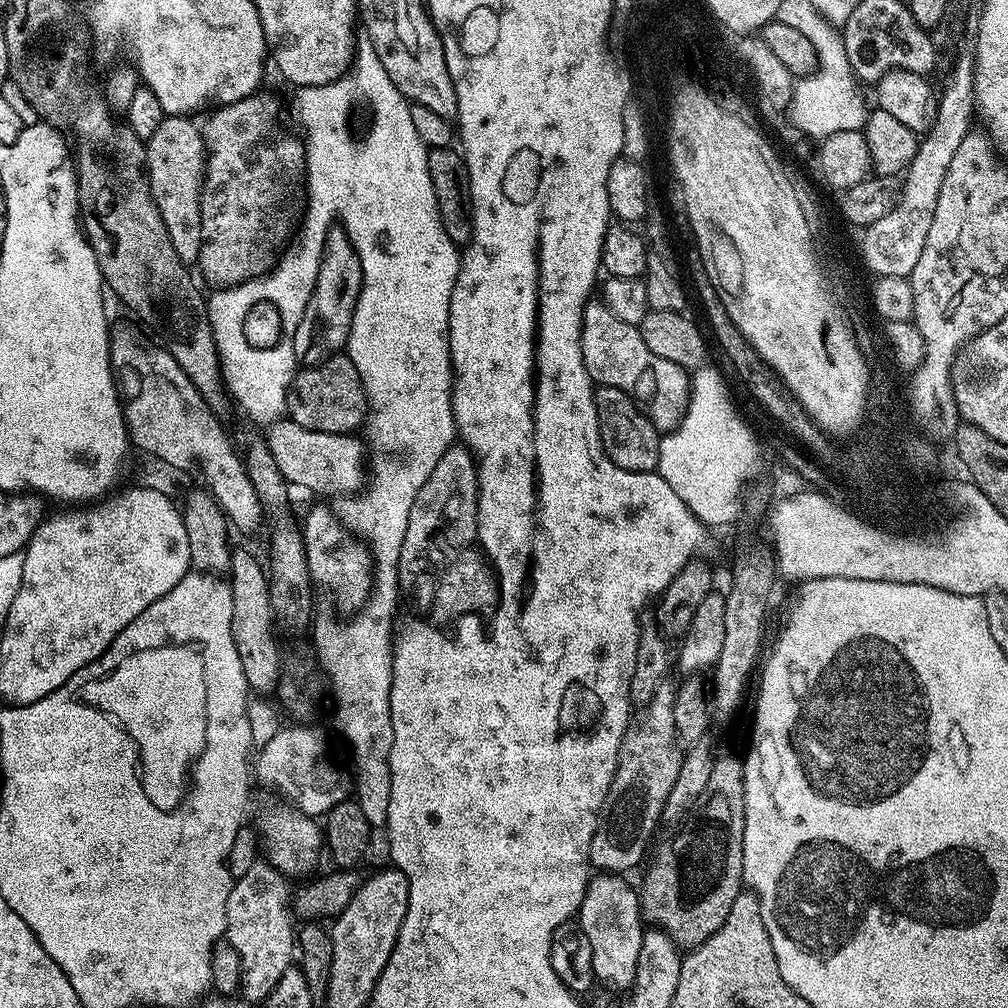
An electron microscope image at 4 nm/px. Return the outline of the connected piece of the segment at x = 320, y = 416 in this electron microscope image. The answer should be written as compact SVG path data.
M347 354L340 356L329 355L319 364L304 366L293 375L292 386L288 389L288 406L286 409L287 419L297 423L298 426L308 430L328 431L330 434L355 433L356 427L363 425L366 413L369 411L368 397L364 394L364 387L358 378L358 370L354 362Z

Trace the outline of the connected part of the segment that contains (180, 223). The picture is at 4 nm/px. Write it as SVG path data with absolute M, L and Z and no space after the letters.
M165 116L162 126L158 126L158 130L154 130L154 134L146 142L144 149L144 162L148 173L148 185L150 186L150 194L154 198L154 202L160 211L162 222L166 224L166 234L170 234L170 242L174 242L174 251L177 252L178 258L186 265L192 266L199 261L200 246L202 244L202 226L200 225L200 185L204 178L204 134L199 123L195 124L195 119L188 116Z

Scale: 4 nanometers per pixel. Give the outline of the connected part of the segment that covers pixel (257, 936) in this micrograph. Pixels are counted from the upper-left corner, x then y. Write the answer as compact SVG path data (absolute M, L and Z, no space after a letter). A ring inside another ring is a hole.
M260 858L250 866L244 877L237 879L230 890L230 902L226 902L226 940L238 950L240 955L240 987L244 992L243 999L263 1002L271 996L272 991L278 986L282 974L293 967L294 957L298 952L297 929L294 925L293 911L290 907L289 881L283 872L274 864L269 864L267 859Z

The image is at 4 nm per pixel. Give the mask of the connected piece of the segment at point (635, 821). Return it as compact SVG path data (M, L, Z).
M664 683L650 702L628 721L628 729L620 743L620 761L604 800L600 822L590 842L591 867L604 874L628 874L639 862L652 840L652 831L660 824L662 806L678 782L682 748L674 726L674 702L677 689Z

